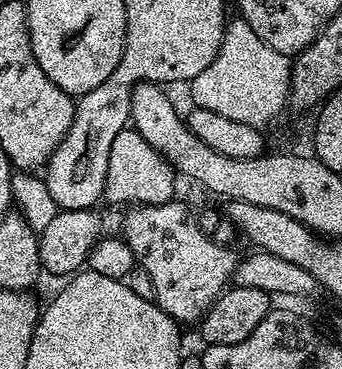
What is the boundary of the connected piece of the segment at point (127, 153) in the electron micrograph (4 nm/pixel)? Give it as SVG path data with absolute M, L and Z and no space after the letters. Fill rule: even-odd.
M135 128L121 130L110 147L109 164L106 167L106 185L103 198L107 203L128 203L127 205L164 204L173 200L174 168L165 161Z

